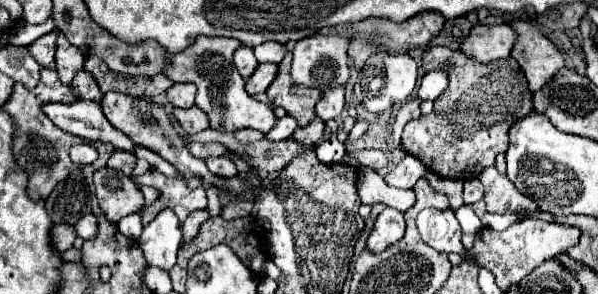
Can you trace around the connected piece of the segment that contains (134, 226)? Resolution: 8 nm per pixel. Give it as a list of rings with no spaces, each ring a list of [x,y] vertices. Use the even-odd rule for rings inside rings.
[[[131,214],[131,216],[127,216],[127,218],[123,218],[119,224],[117,224],[117,228],[119,228],[119,232],[123,234],[123,236],[127,236],[127,238],[131,238],[131,240],[137,240],[139,236],[141,236],[141,230],[143,230],[143,226],[141,226],[141,214]]]

